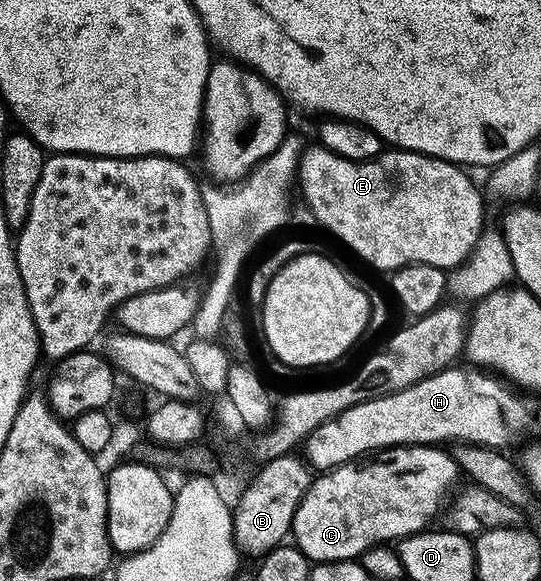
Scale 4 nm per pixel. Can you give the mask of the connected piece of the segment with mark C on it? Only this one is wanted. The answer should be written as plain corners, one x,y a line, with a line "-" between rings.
398,445
392,450
390,461
369,461
373,459
365,459
360,463
350,463
348,465
340,465
337,469
330,469
322,472
320,475
314,476
313,482
309,484
309,489
303,495
303,499
299,503
299,507
295,511
295,519
291,530
292,540
304,557
308,557
310,562
324,563
327,561
352,561
360,558
362,553
366,553
369,549
373,549
376,545
386,543
396,543
402,537
411,536
413,533
419,533
426,527
432,526
433,520
437,517
437,512
446,508
447,502
450,500
451,494
454,492
453,484
459,478
459,468
454,459
452,452
443,451
444,448
434,447
430,445

